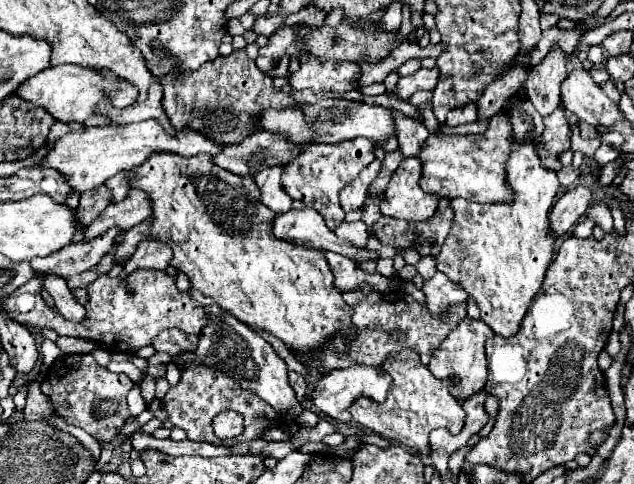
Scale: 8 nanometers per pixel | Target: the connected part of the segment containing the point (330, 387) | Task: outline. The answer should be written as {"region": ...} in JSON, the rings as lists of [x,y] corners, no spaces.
{"region":[[[352,364],[350,368],[344,368],[344,370],[332,370],[330,374],[324,374],[316,388],[312,390],[310,398],[314,402],[314,406],[324,412],[326,416],[330,416],[332,420],[336,422],[349,422],[352,419],[350,412],[348,412],[348,406],[354,398],[358,398],[360,394],[366,394],[370,398],[386,398],[388,390],[390,390],[392,382],[390,382],[390,376],[388,374],[380,374],[380,370],[376,366],[362,366],[362,364]]]}

